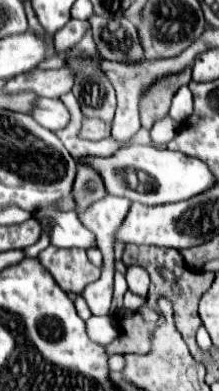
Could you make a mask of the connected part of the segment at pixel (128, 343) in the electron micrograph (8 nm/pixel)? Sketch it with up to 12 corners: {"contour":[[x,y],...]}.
{"contour":[[139,313],[119,319],[115,353],[149,353],[149,325]]}

